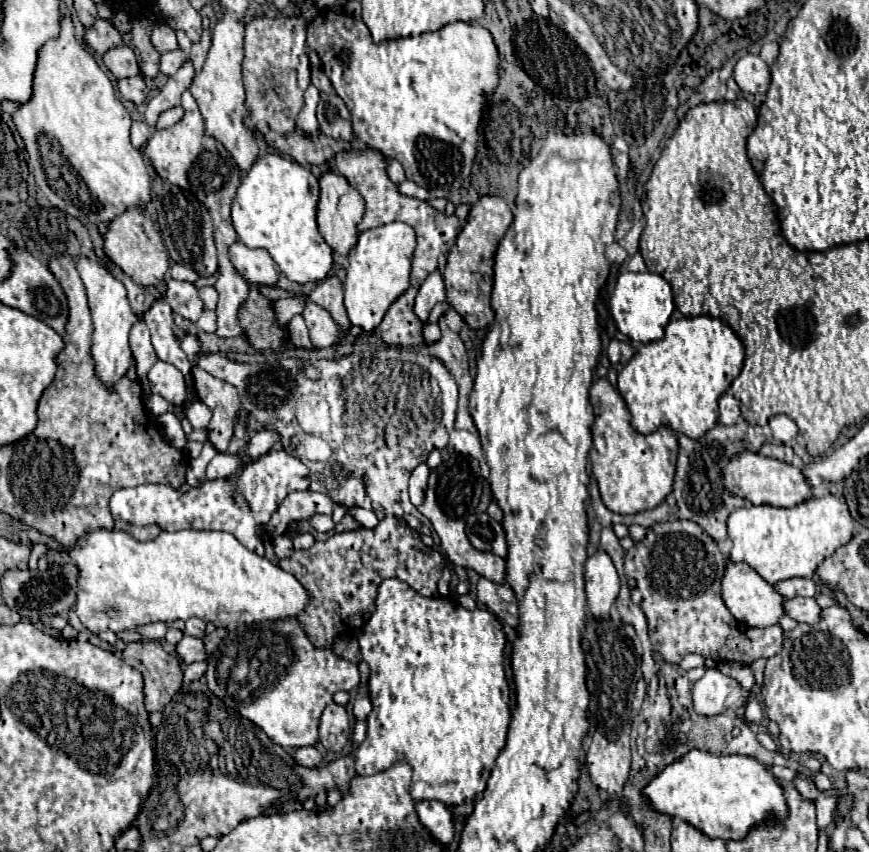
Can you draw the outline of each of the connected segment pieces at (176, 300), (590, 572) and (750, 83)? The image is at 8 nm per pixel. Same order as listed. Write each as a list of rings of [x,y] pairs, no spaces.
[[[171,276],[165,278],[167,282],[167,302],[169,306],[173,308],[173,312],[181,314],[183,318],[189,318],[189,320],[197,320],[201,316],[201,300],[199,300],[198,289],[191,282],[179,282],[179,280],[173,280]]]
[[[605,552],[589,556],[585,564],[585,592],[589,612],[599,616],[599,620],[607,620],[609,610],[619,596],[619,576]]]
[[[745,54],[739,58],[733,70],[733,78],[747,94],[765,94],[771,82],[769,66],[757,54]]]

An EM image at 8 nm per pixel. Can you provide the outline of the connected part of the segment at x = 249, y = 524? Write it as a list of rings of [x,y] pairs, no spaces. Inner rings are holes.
[[[273,450],[273,452],[267,452],[265,456],[261,456],[255,464],[249,464],[243,468],[243,474],[241,478],[229,482],[229,480],[215,480],[215,482],[205,482],[201,488],[191,488],[189,492],[179,492],[171,486],[165,486],[165,484],[143,484],[143,486],[137,486],[137,488],[123,488],[123,490],[117,490],[113,496],[111,496],[111,514],[115,518],[121,518],[125,522],[131,522],[131,524],[159,524],[163,530],[169,530],[169,532],[175,532],[175,530],[219,530],[219,532],[229,532],[233,534],[247,550],[263,556],[265,550],[263,550],[263,542],[259,540],[257,536],[257,530],[259,528],[265,528],[265,522],[269,520],[271,512],[273,512],[273,506],[269,504],[275,504],[275,510],[277,506],[283,502],[283,498],[295,490],[307,490],[309,488],[309,470],[307,466],[289,456],[285,450]]]

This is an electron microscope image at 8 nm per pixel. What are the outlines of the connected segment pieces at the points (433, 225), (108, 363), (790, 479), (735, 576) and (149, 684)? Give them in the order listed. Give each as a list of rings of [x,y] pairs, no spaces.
[[[367,148],[367,152],[361,150],[341,151],[335,160],[335,166],[339,170],[341,176],[347,178],[347,182],[363,196],[365,200],[365,216],[359,224],[359,230],[367,230],[367,228],[375,228],[375,226],[383,226],[389,222],[405,222],[409,224],[415,234],[417,234],[417,248],[413,254],[413,272],[411,272],[411,286],[419,288],[425,278],[435,272],[439,268],[439,256],[447,254],[453,244],[455,238],[459,234],[459,218],[453,216],[443,216],[441,212],[437,212],[435,208],[431,208],[427,202],[417,200],[417,198],[409,198],[409,196],[401,196],[397,192],[397,186],[389,180],[387,172],[385,172],[385,162],[383,162],[383,154],[377,150]]]
[[[81,258],[77,262],[77,270],[87,288],[87,300],[89,300],[89,308],[91,308],[93,326],[95,326],[93,344],[91,344],[91,356],[95,360],[95,376],[99,382],[103,382],[103,386],[107,390],[113,390],[115,384],[127,374],[127,370],[133,364],[127,336],[129,336],[131,326],[139,318],[133,314],[133,310],[129,306],[125,286],[119,280],[115,280],[109,270],[105,270],[103,266],[99,266],[97,262],[93,262],[89,258]]]
[[[741,452],[739,456],[733,456],[723,468],[721,468],[721,480],[723,480],[723,488],[733,494],[739,496],[743,500],[749,500],[753,506],[783,506],[783,508],[791,508],[807,498],[813,496],[811,486],[805,482],[803,474],[799,468],[781,462],[781,460],[773,460],[773,458],[763,458],[755,452]]]
[[[727,560],[727,568],[721,580],[721,596],[729,612],[741,624],[749,624],[755,628],[767,628],[767,626],[777,624],[777,620],[783,616],[783,596],[779,596],[769,582],[765,582],[755,570],[751,570],[743,562]]]
[[[143,640],[137,644],[127,644],[123,650],[123,662],[131,668],[135,668],[137,672],[141,672],[143,676],[143,684],[145,684],[145,708],[147,712],[163,712],[163,708],[171,702],[173,694],[179,692],[181,684],[183,684],[183,670],[179,664],[179,658],[167,654],[163,650],[163,646],[159,642],[151,642],[151,640]]]

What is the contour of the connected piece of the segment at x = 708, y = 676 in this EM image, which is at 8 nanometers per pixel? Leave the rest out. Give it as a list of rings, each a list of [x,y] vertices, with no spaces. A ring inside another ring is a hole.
[[[717,668],[705,672],[701,680],[697,680],[691,688],[693,708],[703,716],[717,716],[725,712],[725,700],[737,688],[733,678],[723,676]]]

